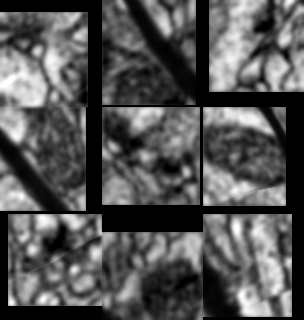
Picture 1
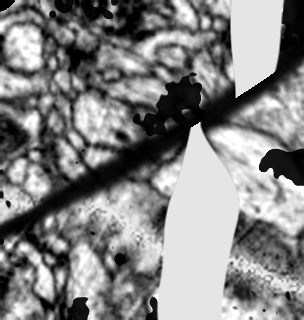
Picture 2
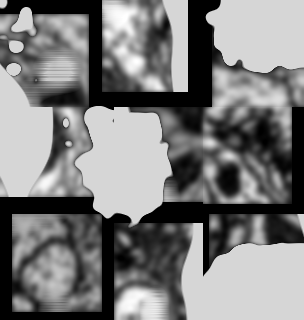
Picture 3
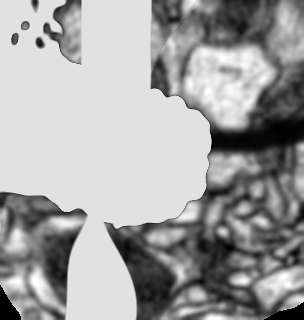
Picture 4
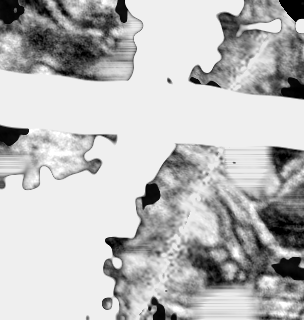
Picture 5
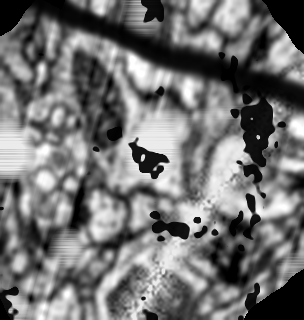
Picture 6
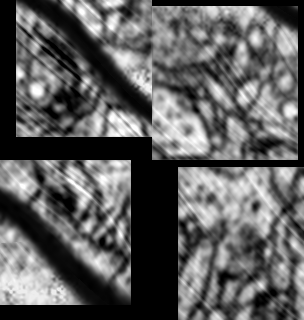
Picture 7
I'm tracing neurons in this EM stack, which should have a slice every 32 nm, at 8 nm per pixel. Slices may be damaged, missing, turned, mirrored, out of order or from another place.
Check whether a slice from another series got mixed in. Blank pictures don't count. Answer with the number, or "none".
3

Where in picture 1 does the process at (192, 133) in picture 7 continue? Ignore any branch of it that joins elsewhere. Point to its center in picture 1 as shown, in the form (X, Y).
(11, 84)

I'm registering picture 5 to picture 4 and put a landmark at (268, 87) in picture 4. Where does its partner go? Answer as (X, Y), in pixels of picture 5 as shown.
(50, 69)

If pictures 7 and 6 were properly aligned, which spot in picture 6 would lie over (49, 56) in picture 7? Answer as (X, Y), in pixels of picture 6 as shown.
(72, 202)

